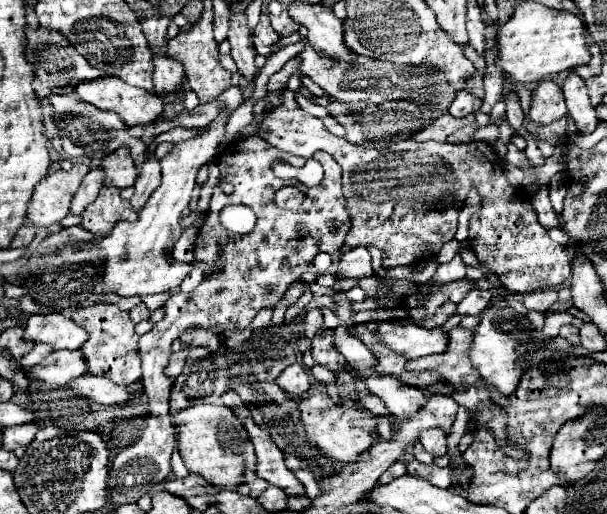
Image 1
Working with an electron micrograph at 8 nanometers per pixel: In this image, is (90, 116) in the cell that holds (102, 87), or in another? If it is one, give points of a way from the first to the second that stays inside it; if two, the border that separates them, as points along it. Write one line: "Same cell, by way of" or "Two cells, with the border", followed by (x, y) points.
Two cells, with the border (73, 94), (79, 100), (94, 104), (97, 108), (116, 112), (128, 127)

